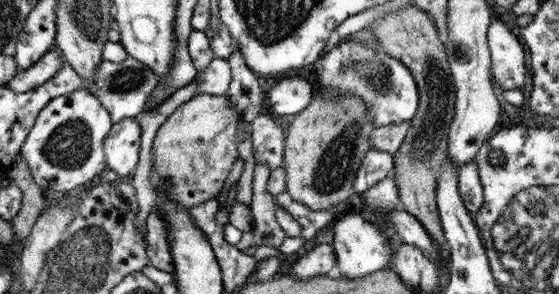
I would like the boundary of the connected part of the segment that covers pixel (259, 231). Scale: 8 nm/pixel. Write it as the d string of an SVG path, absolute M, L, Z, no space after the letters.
M257 163L253 177L253 196L248 205L253 213L255 224L253 227L253 243L262 247L280 247L286 239L285 231L278 223L275 209L275 198L269 192L268 178L271 169L265 163Z

